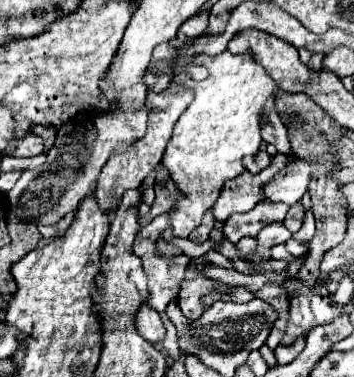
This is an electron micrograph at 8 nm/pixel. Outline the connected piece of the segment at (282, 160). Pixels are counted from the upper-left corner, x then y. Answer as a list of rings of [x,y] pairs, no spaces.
[[[276,155],[274,163],[266,167],[262,173],[242,173],[240,177],[226,181],[216,205],[214,205],[214,217],[218,221],[226,221],[234,213],[246,213],[254,209],[256,203],[264,199],[264,185],[268,185],[286,165],[290,163],[288,155]]]

